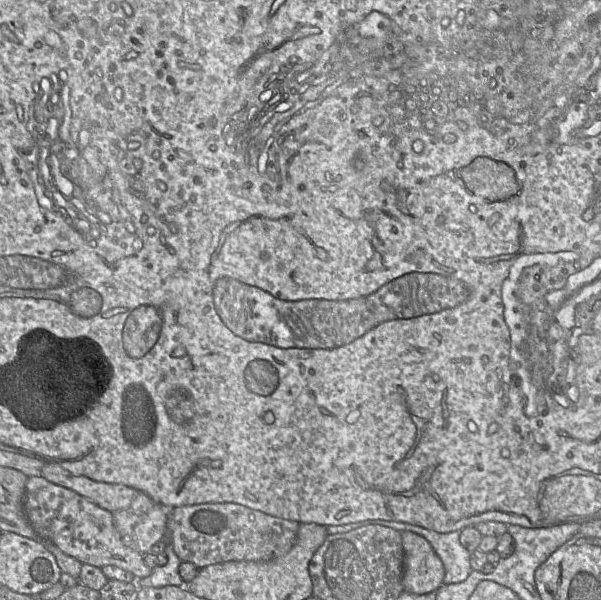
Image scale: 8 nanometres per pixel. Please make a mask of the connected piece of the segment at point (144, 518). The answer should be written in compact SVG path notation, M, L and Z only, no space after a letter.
M139 494L128 508L113 513L114 526L126 546L145 555L150 553L153 545L167 536L168 510L154 502L148 495Z

